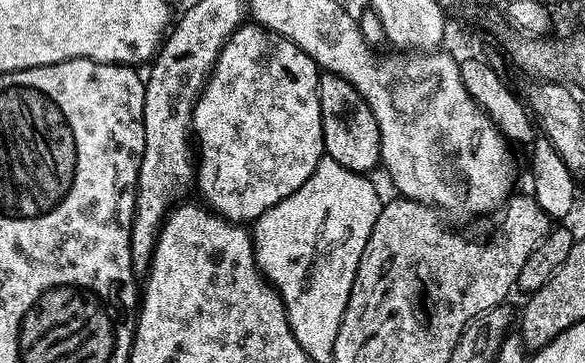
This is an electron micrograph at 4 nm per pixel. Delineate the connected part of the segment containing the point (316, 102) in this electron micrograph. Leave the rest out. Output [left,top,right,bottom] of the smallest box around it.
[191,23,325,223]

